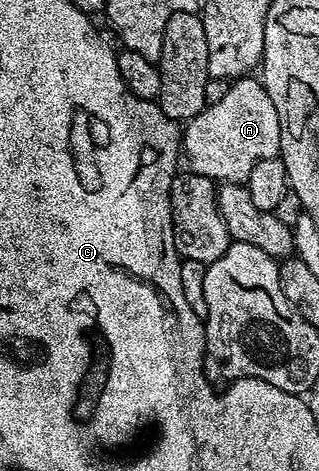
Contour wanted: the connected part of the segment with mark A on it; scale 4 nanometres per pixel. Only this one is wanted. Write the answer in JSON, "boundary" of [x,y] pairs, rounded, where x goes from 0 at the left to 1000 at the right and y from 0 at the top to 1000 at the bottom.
{"boundary":[[[752,163],[721,178],[724,185],[687,212],[652,217],[618,248],[583,255],[567,278],[567,321],[580,346],[596,361],[614,363],[658,380],[702,389],[771,391],[793,350],[821,338],[859,338],[875,329],[881,308],[881,265],[868,248],[868,231],[856,231],[856,214],[843,214],[843,197],[821,174],[799,163]]]}

